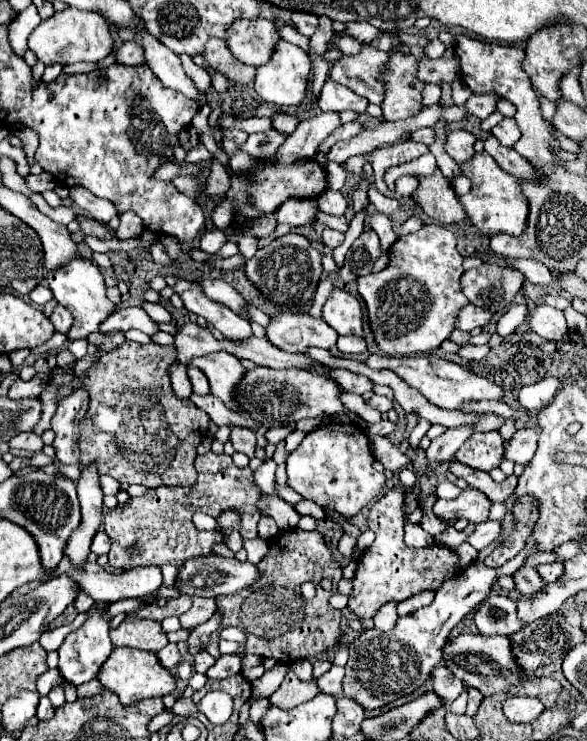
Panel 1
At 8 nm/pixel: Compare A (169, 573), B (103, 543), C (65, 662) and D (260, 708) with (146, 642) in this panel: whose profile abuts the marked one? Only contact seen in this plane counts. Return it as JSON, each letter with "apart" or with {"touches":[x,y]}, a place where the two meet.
{"A":"apart","B":"apart","C":{"touches":[111,639]},"D":"apart"}

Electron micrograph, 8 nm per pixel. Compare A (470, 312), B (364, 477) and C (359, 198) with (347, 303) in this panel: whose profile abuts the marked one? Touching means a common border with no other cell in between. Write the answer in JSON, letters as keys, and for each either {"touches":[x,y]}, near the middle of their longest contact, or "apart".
{"A":"apart","B":"apart","C":"apart"}

